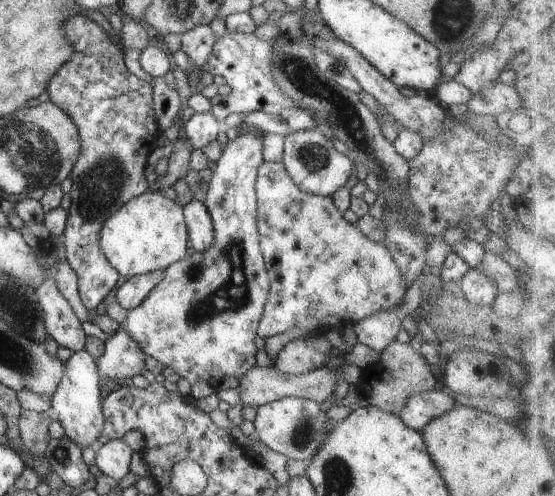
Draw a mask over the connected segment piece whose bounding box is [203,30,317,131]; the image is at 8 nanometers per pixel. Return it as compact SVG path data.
M226 30L223 36L215 40L215 44L204 64L203 70L211 73L212 76L222 76L226 80L226 85L231 91L228 94L218 93L211 100L212 114L215 118L223 122L231 114L241 114L242 112L259 111L265 114L280 116L288 128L292 131L312 130L314 118L310 116L308 110L302 108L302 104L296 104L296 100L288 98L276 80L272 78L272 44L276 42L276 37L270 40L259 39L254 32L243 34L242 32L232 32Z

